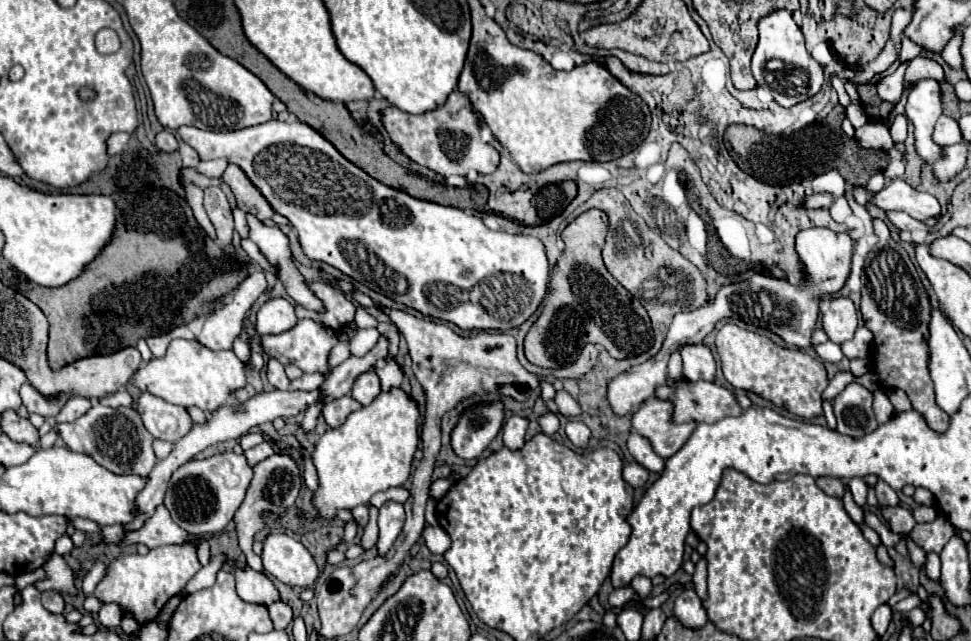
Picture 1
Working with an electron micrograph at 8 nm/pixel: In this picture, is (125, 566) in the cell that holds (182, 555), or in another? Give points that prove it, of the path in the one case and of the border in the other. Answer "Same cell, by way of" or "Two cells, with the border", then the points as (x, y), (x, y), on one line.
Same cell, by way of (154, 567)

